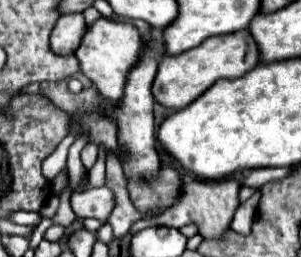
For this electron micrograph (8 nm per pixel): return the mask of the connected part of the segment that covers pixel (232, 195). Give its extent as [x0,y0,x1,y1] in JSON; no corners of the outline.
[130,176,240,238]

